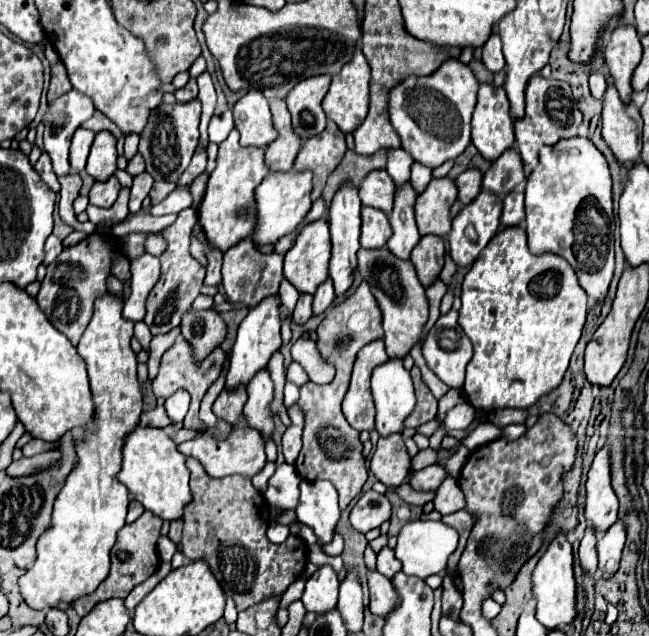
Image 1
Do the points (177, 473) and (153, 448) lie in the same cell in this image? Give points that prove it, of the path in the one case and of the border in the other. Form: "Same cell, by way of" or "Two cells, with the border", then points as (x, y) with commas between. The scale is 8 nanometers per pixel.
Same cell, by way of (159, 466)

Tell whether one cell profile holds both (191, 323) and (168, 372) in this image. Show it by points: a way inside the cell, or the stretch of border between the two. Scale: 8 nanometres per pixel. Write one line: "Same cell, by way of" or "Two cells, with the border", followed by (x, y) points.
Two cells, with the border (181, 337), (184, 338), (184, 340), (187, 343), (191, 344), (191, 355), (196, 364), (201, 364), (216, 348), (220, 348)

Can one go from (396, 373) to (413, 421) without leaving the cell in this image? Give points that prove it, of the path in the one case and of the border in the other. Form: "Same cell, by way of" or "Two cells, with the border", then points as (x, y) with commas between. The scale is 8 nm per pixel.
Two cells, with the border (406, 426), (405, 421), (409, 418), (409, 415), (411, 415), (411, 413), (414, 411), (416, 405), (416, 395), (414, 392), (414, 385), (410, 371)

